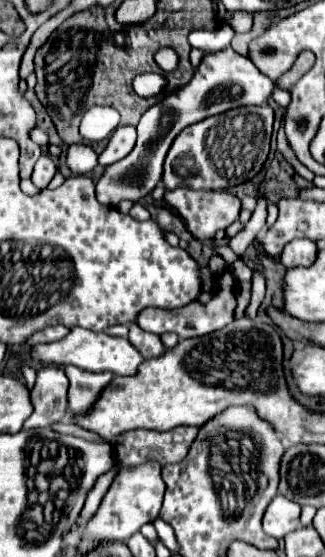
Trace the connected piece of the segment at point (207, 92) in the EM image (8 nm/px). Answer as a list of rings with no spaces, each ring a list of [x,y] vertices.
[[[233,48],[207,52],[201,64],[197,66],[197,72],[185,86],[179,86],[177,90],[165,94],[161,102],[153,104],[141,116],[141,122],[137,124],[135,148],[123,160],[105,166],[105,172],[97,182],[97,200],[101,204],[117,206],[121,200],[137,202],[149,196],[161,180],[165,154],[171,142],[175,140],[175,136],[183,128],[187,128],[189,124],[201,122],[209,116],[223,114],[231,108],[251,106],[251,104],[261,106],[271,98],[273,90],[275,90],[275,84],[267,76],[263,76],[247,56],[237,54]]]

